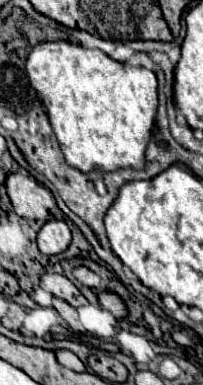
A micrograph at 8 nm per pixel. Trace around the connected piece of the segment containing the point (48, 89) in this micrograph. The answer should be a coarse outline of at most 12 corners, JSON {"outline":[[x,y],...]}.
{"outline":[[58,40],[26,60],[70,166],[144,168],[152,70]]}

